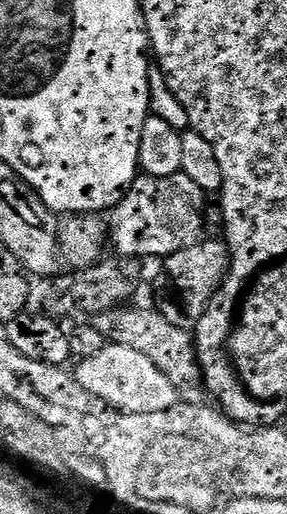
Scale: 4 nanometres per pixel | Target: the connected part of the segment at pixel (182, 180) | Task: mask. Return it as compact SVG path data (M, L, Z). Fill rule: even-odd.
M182 172L173 176L149 176L140 173L132 182L129 189L119 201L118 206L113 211L113 217L109 222L109 238L120 250L122 257L127 260L140 260L139 258L159 258L166 259L169 254L176 254L190 246L196 246L204 237L203 234L203 198L205 192L189 180Z

